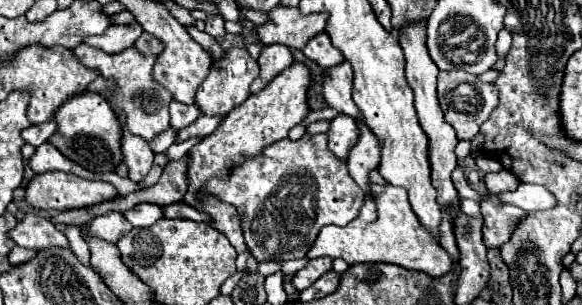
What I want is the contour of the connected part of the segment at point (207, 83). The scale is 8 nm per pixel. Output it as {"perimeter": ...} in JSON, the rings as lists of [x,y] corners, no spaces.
{"perimeter":[[[231,47],[227,51],[227,55],[221,61],[215,61],[211,67],[209,77],[201,83],[201,87],[197,89],[197,97],[195,97],[195,105],[199,107],[199,111],[203,115],[213,115],[213,117],[225,117],[231,109],[239,107],[251,93],[249,87],[251,83],[259,77],[259,65],[255,59],[249,57],[247,49],[241,47]]]}

